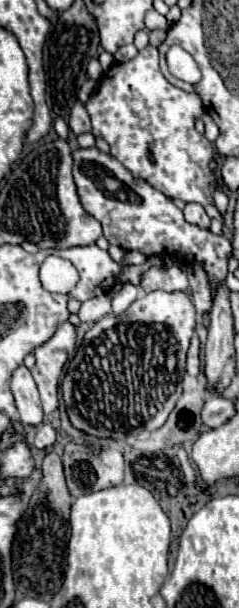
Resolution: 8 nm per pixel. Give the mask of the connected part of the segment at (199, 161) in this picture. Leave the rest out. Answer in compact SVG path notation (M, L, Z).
M147 45L139 51L139 55L127 63L115 65L115 69L107 71L105 77L99 81L99 87L93 99L87 101L87 111L93 121L93 135L101 137L109 143L111 155L123 163L123 167L137 179L147 181L151 187L165 193L169 199L181 199L185 203L199 203L207 211L211 219L221 221L223 215L219 213L213 201L213 185L217 183L215 173L211 171L209 163L215 159L215 147L209 143L201 133L195 131L195 119L205 113L203 103L197 93L187 93L175 85L171 85L161 69L159 69L159 51L157 47Z

